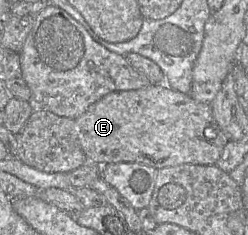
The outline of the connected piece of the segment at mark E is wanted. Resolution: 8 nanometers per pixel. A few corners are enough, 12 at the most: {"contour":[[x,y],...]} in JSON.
{"contour":[[165,83],[75,119],[87,161],[215,165],[211,104]]}

